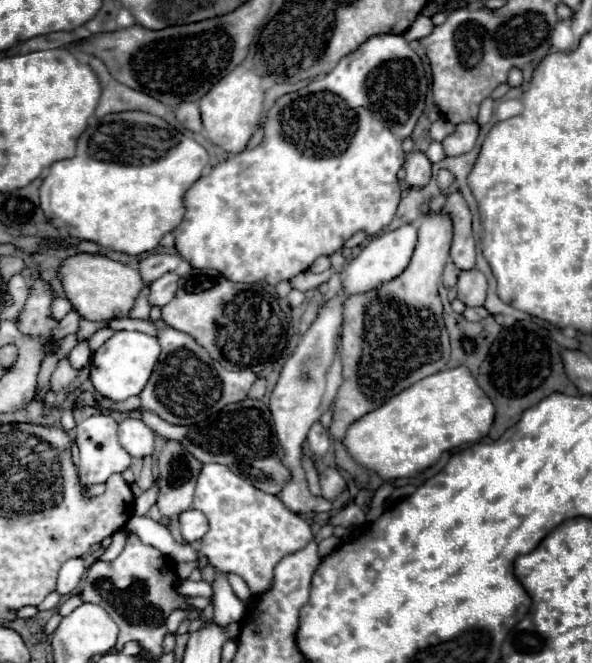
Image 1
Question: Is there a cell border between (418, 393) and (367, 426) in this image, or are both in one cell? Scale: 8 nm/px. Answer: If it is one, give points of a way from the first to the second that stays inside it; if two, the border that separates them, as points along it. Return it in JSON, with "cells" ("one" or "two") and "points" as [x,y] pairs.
{"cells":"one","points":[[399,421]]}

